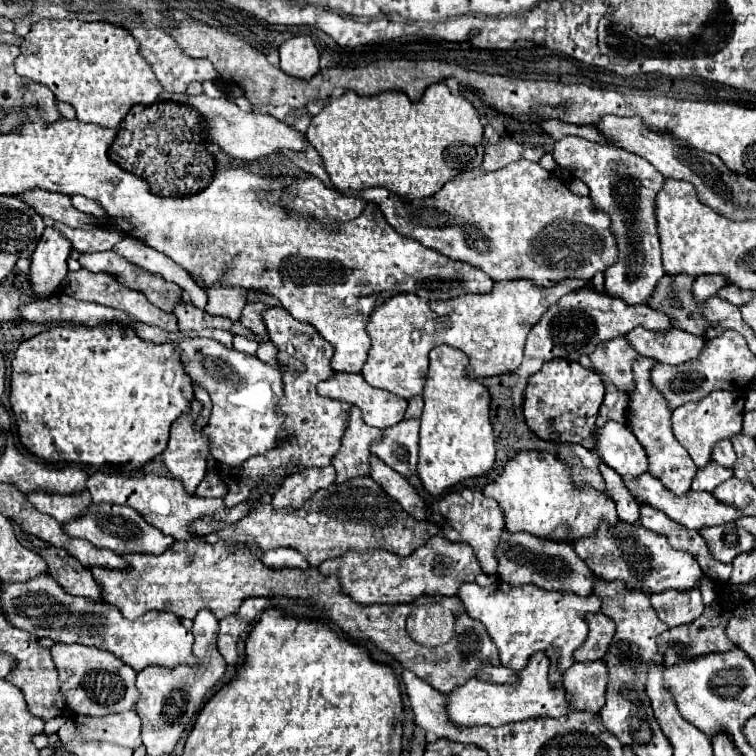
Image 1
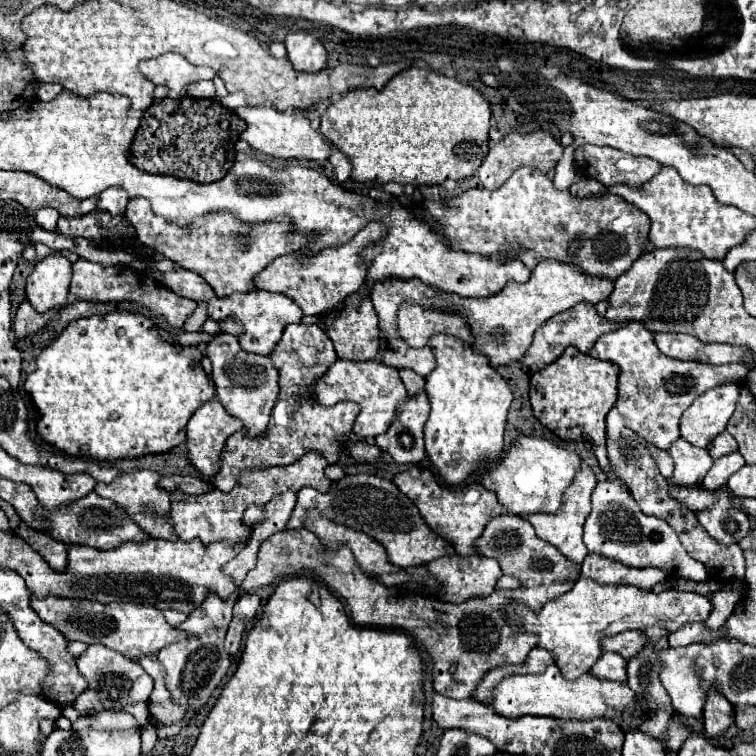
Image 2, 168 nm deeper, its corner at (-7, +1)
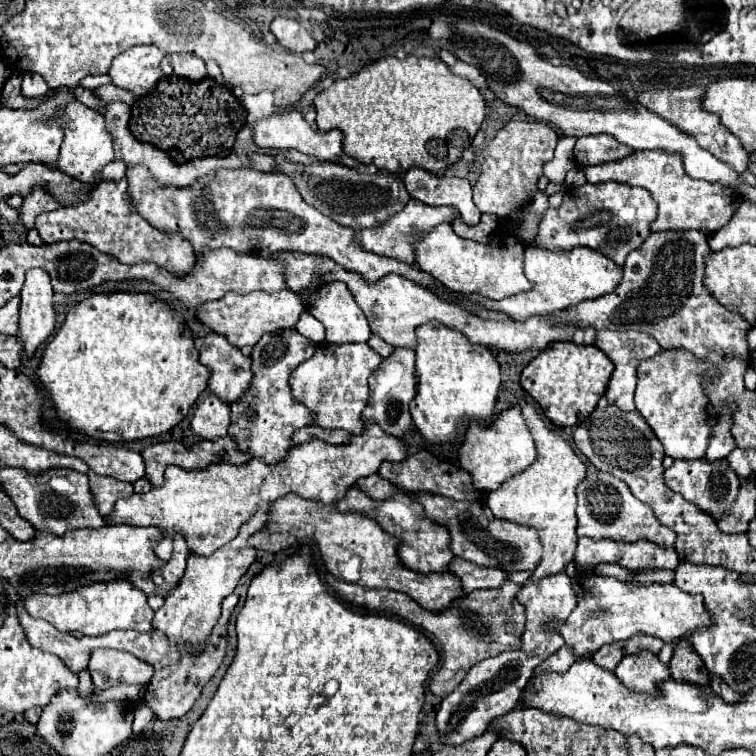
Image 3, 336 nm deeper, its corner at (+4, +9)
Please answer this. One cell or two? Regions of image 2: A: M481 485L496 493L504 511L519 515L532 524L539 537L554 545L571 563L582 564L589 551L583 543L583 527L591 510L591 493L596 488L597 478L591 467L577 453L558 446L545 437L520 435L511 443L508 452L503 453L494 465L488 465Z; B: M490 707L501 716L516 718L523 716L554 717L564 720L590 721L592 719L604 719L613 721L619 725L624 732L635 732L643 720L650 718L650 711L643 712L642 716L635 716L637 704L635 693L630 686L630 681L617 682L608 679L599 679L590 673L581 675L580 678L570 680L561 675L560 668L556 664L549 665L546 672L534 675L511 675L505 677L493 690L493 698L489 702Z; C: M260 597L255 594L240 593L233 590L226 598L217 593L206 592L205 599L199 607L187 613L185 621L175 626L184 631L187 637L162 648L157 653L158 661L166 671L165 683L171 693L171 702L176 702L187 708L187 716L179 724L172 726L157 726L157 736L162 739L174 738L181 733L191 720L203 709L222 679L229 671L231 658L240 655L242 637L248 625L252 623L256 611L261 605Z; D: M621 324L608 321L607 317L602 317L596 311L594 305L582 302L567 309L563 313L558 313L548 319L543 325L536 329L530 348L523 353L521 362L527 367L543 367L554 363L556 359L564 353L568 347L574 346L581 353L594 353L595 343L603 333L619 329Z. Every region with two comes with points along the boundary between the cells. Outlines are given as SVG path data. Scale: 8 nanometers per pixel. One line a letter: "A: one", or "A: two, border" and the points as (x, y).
A: two, border (582, 460), (579, 469), (563, 492), (557, 511), (536, 511), (519, 515)
B: one
C: two, border (240, 593), (233, 605), (231, 620), (224, 638), (224, 650), (231, 657)
D: one

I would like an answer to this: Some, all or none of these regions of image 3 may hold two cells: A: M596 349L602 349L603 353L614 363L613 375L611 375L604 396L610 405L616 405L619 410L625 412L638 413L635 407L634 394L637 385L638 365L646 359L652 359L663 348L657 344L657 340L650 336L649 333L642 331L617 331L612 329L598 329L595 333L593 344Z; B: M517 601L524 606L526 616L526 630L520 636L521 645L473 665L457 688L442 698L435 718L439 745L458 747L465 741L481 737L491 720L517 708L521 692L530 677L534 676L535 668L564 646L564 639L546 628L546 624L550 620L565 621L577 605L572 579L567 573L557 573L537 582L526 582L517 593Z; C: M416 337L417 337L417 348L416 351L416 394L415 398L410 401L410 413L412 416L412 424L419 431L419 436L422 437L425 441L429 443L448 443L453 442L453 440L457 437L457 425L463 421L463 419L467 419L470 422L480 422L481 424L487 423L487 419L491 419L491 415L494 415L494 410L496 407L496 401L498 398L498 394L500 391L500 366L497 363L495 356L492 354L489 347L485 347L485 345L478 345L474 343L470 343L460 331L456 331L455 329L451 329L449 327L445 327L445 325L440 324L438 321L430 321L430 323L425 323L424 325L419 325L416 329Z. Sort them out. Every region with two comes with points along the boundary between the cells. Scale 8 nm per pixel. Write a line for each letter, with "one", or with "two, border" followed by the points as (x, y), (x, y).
A: one
B: one
C: one

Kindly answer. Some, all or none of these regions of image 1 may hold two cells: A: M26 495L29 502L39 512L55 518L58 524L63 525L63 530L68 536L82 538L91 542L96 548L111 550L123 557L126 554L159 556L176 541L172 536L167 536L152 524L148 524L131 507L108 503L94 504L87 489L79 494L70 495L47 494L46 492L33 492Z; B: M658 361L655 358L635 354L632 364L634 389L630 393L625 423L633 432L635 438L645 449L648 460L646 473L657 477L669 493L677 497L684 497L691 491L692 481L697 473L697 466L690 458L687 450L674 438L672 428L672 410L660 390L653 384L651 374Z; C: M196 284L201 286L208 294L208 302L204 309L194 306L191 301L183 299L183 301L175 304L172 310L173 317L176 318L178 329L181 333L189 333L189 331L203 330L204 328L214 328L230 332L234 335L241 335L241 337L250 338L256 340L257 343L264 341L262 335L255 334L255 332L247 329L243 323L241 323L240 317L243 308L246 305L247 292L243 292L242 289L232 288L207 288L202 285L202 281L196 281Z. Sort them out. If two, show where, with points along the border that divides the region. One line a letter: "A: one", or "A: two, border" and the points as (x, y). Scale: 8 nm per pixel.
A: two, border (93, 503), (78, 519), (71, 520), (63, 525)
B: one
C: two, border (204, 309), (211, 314), (239, 319)

